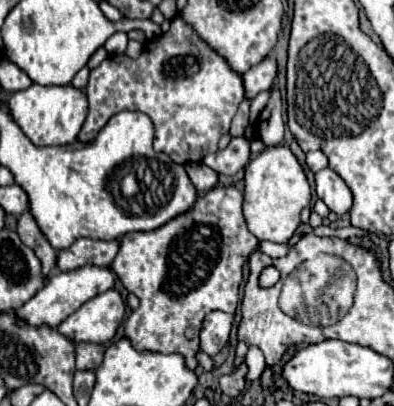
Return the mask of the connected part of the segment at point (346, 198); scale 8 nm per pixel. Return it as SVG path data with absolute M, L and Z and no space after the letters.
M322 168L316 172L316 194L338 216L348 212L352 206L350 188L332 168Z

